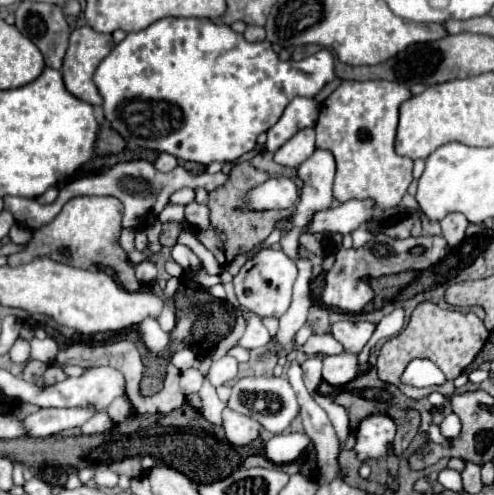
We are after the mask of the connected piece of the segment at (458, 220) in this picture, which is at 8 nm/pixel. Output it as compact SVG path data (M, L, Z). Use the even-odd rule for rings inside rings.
M449 213L447 217L441 219L443 237L447 239L449 247L459 247L465 241L467 225L469 225L469 221L461 213Z

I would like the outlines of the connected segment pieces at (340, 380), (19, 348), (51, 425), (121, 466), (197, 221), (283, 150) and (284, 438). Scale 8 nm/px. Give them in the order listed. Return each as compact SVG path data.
M343 351L339 355L323 357L323 379L335 387L341 387L353 381L359 375L357 353Z
M17 339L15 345L13 345L11 351L9 351L11 361L13 361L13 363L25 363L25 361L29 361L29 351L31 351L29 341L25 341L25 339Z
M39 409L23 419L23 429L27 437L43 439L63 431L73 431L93 415L93 409Z
M125 459L125 461L115 461L111 465L111 469L115 473L125 473L129 477L141 477L143 475L143 469L139 465L139 459Z
M197 203L185 205L185 219L189 221L189 225L193 225L193 227L197 227L197 229L207 229L207 227L211 227L207 205L197 205Z
M301 129L275 151L275 161L285 167L299 167L315 151L315 131Z
M281 433L265 445L265 455L277 465L293 463L307 451L309 443L311 439L307 433Z

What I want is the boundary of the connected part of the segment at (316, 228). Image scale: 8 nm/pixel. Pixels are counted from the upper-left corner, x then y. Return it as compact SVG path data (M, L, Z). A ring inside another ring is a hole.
M351 199L341 203L339 207L331 207L327 211L315 213L313 221L307 225L307 231L311 233L353 233L361 225L367 225L373 221L375 201L361 201Z

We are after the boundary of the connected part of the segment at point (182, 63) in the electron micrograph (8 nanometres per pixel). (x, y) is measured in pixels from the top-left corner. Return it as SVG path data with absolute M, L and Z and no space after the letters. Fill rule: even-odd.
M163 17L143 31L127 33L93 75L93 83L103 97L105 119L127 145L163 151L181 161L203 165L233 161L249 153L257 137L281 119L281 113L293 97L315 97L333 79L333 57L325 49L301 61L281 61L269 41L249 43L231 25L197 17Z

